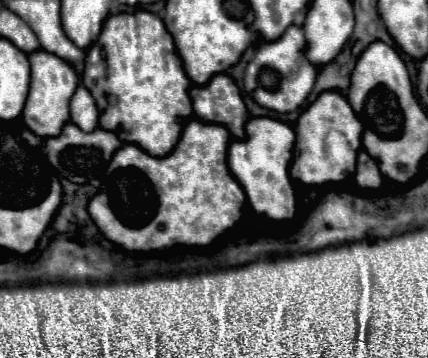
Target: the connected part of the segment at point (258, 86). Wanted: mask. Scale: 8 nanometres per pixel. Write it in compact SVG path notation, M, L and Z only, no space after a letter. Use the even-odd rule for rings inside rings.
M290 25L282 33L280 39L264 43L256 51L254 59L248 63L248 67L244 71L246 93L258 105L272 109L272 111L278 111L278 113L288 113L288 111L298 109L304 103L304 99L308 97L308 93L312 91L316 75L318 75L318 69L312 63L308 63L306 59L302 59L304 47L306 47L304 31L298 25Z

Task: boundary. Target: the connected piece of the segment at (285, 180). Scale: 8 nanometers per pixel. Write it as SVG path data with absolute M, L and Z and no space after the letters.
M252 117L246 125L246 139L232 142L228 149L227 162L231 173L240 181L246 191L248 203L260 215L268 219L284 221L294 217L294 189L288 175L288 165L294 149L294 131L270 117Z

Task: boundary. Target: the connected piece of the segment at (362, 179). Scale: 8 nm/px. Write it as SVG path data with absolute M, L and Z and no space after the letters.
M360 149L358 153L358 163L356 163L356 183L362 189L378 189L382 185L384 177L376 165L376 161L364 151Z

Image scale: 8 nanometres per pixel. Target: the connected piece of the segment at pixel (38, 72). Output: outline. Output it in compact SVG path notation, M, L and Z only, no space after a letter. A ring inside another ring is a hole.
M38 49L28 55L30 65L32 65L32 81L30 81L30 93L22 111L24 123L40 137L56 137L60 135L60 129L68 123L70 113L68 113L68 103L72 99L72 93L76 91L80 77L76 69L60 59L54 53L48 53L44 49Z

